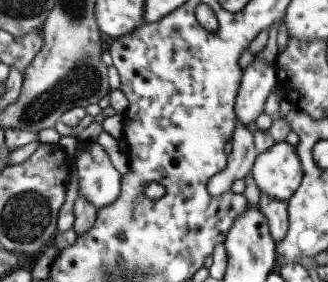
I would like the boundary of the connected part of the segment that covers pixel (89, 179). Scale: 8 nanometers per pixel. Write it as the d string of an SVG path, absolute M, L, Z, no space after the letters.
M93 142L89 150L80 151L75 164L78 194L99 210L111 205L120 193L121 175L109 161L107 153Z

